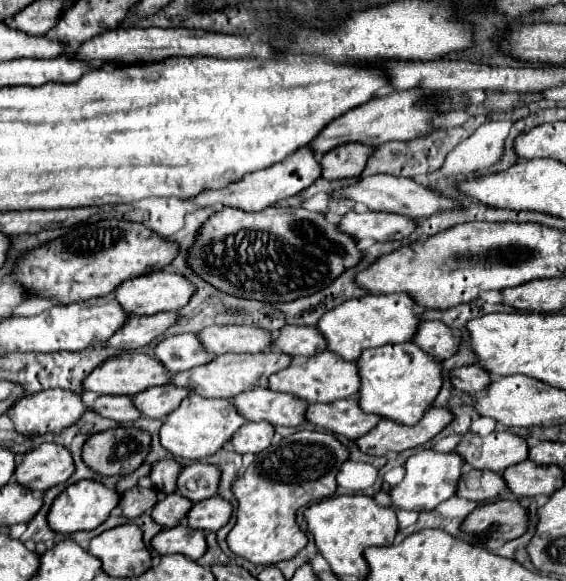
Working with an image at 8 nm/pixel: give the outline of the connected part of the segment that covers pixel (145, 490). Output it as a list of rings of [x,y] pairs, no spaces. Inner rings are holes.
[[[133,487],[121,493],[119,509],[127,519],[135,519],[143,513],[149,513],[157,503],[157,493],[151,487]]]

